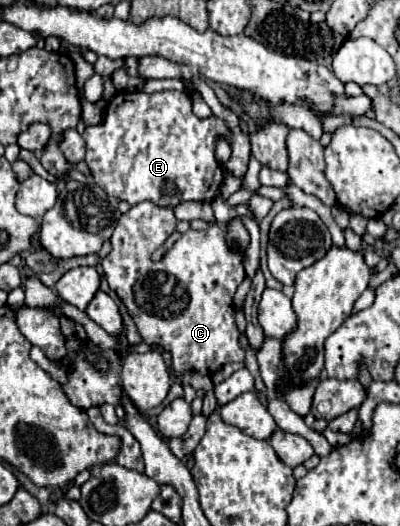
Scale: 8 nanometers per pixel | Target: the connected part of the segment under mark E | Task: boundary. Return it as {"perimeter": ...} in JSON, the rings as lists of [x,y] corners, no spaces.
{"perimeter":[[[159,91],[159,93],[117,93],[99,125],[87,127],[83,139],[87,143],[85,163],[89,165],[95,183],[117,199],[125,199],[131,205],[141,201],[153,201],[163,207],[177,207],[185,201],[213,201],[219,195],[223,183],[223,169],[215,161],[215,143],[219,137],[229,139],[229,127],[223,119],[211,115],[199,119],[193,115],[191,97],[183,91]]]}

